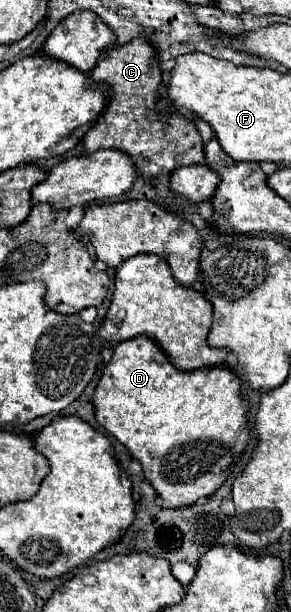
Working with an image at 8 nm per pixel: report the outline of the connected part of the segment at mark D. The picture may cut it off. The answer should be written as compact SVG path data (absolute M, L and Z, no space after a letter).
M145 335L121 341L115 347L113 359L95 387L93 407L99 425L115 435L115 439L141 463L143 475L163 499L163 507L193 505L197 499L213 495L227 481L231 465L239 461L249 443L249 401L241 395L241 379L233 369L225 365L197 371L175 369L159 345Z

